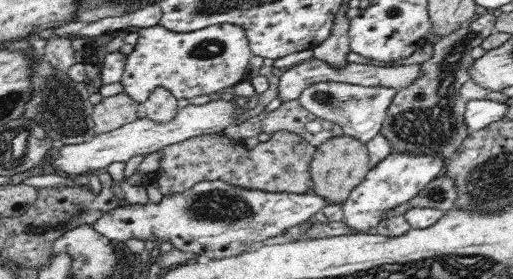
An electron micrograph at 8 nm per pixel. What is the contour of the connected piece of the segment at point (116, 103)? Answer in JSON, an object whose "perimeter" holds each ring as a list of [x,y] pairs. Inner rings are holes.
{"perimeter":[[[125,91],[103,98],[93,109],[95,132],[100,135],[136,121],[136,111],[141,108],[142,103],[132,99]]]}

